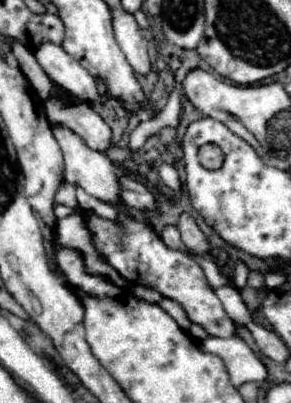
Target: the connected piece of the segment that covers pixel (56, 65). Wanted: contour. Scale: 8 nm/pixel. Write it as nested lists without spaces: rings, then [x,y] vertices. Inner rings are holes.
[[[43,41],[35,51],[33,51],[37,63],[41,69],[65,91],[71,95],[89,101],[89,103],[103,103],[103,97],[97,93],[95,79],[93,75],[83,69],[71,55],[63,51],[61,45],[55,45],[51,41]]]

